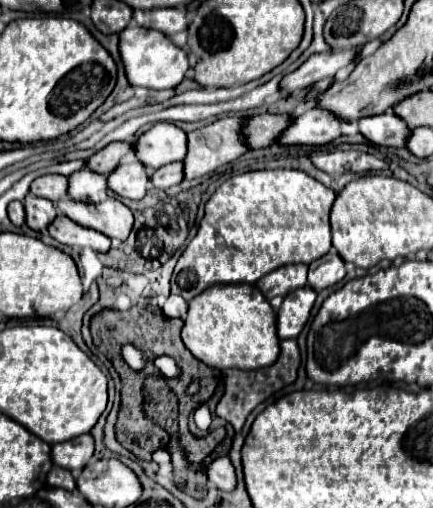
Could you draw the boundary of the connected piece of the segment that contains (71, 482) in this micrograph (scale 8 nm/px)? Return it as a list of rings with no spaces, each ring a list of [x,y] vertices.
[[[54,466],[48,473],[47,483],[50,487],[58,487],[72,491],[76,487],[76,481],[70,471]]]

